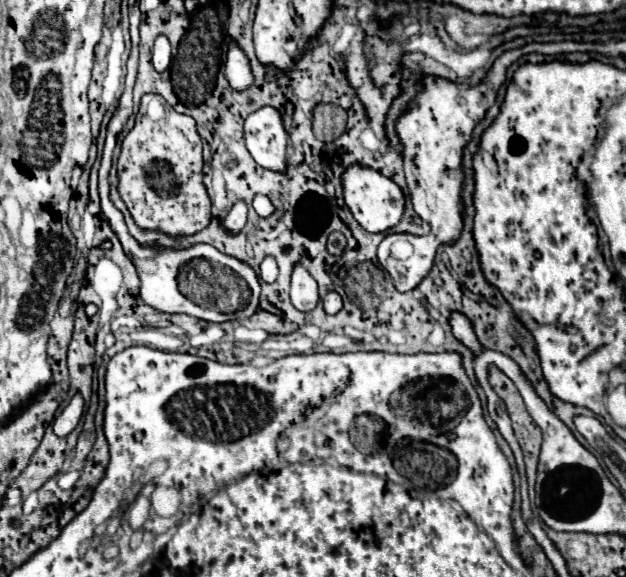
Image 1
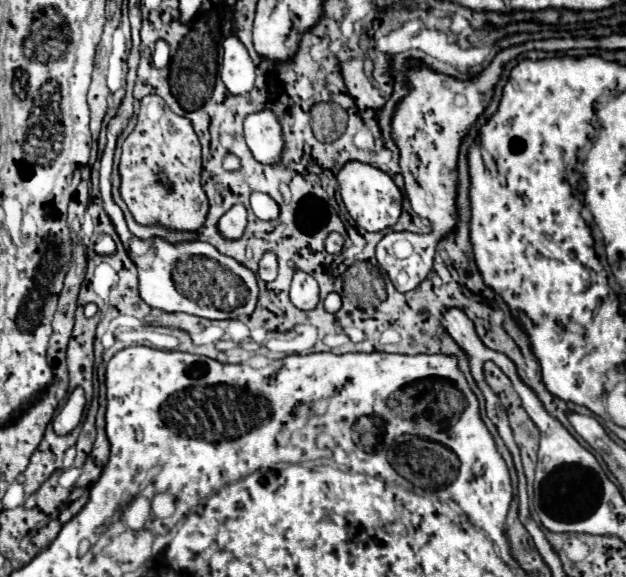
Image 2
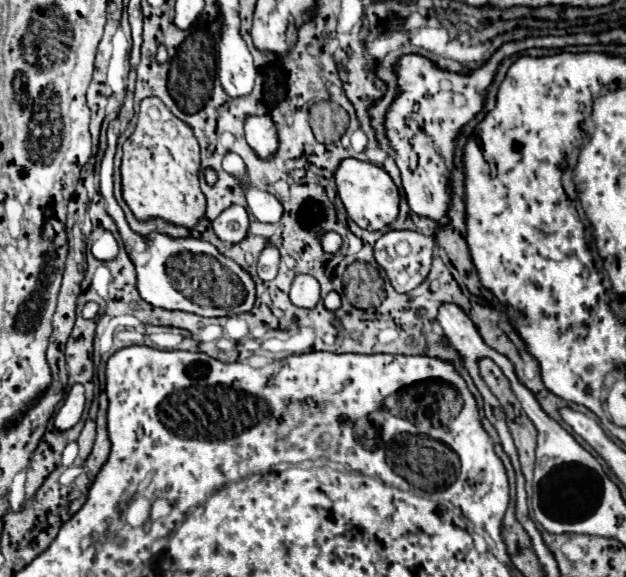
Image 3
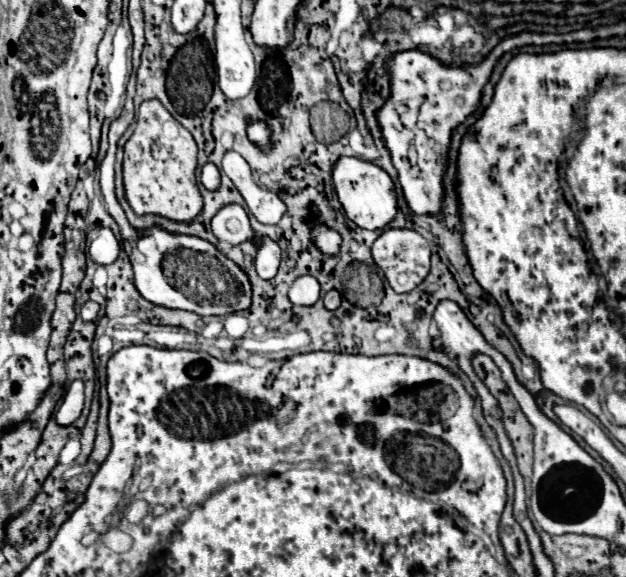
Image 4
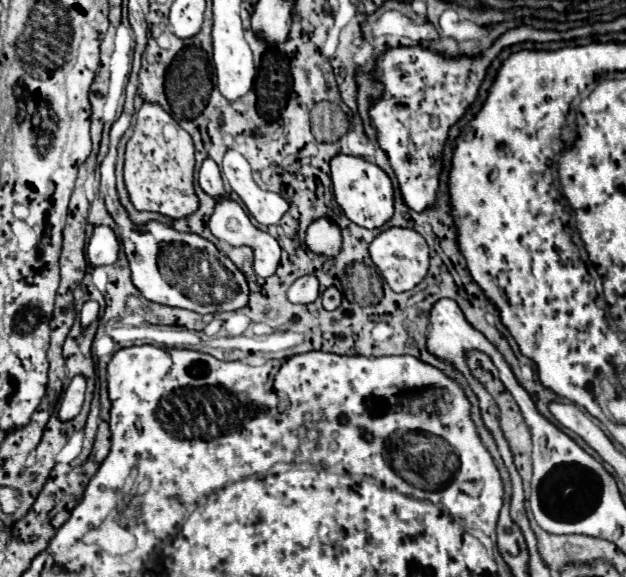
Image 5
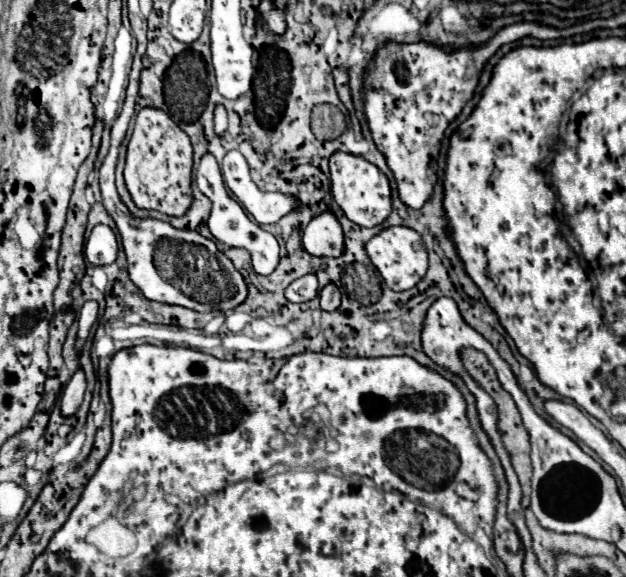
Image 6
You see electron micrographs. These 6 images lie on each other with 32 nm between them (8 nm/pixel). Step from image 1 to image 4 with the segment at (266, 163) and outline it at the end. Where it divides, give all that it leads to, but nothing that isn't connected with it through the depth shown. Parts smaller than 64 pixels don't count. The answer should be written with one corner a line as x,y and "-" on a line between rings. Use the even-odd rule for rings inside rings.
250,120
246,132
248,132
248,140
254,146
258,146
262,152
266,152
268,148
272,148
272,144
274,144
272,130
270,130
270,126
264,120

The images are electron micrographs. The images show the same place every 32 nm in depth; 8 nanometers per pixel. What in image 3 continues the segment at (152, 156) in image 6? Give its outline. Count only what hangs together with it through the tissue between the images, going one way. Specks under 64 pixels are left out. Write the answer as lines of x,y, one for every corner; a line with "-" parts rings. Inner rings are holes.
150,96
140,102
138,124
122,150
122,196
136,220
162,218
174,226
196,228
204,218
206,198
200,190
200,144
192,128
176,118
160,98

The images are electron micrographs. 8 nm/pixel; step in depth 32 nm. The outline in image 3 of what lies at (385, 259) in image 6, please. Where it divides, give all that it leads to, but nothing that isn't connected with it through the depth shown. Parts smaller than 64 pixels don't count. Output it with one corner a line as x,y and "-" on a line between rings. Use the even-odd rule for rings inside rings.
390,230
376,242
374,258
380,264
380,268
386,272
386,276
392,282
396,292
410,292
416,286
420,286
424,282
426,274
430,272
434,246
436,246
434,236
425,236
408,230

